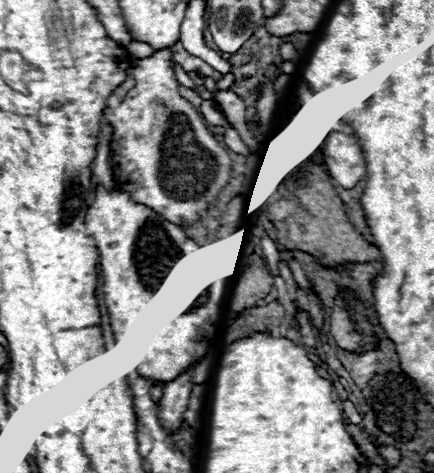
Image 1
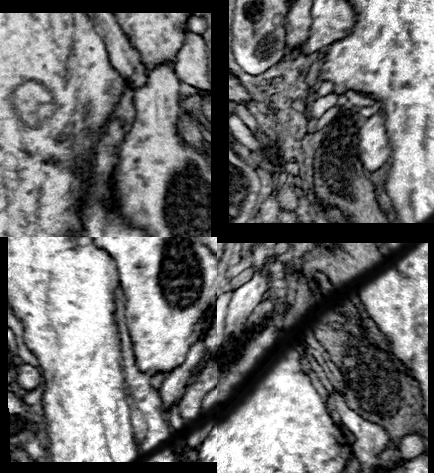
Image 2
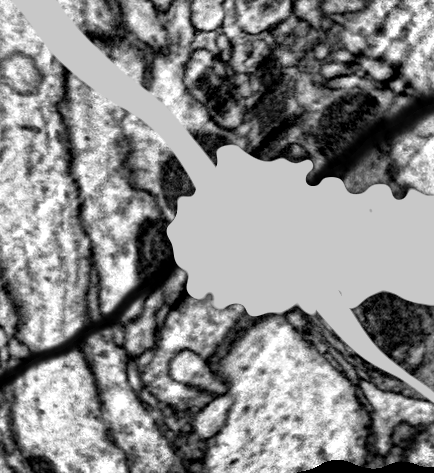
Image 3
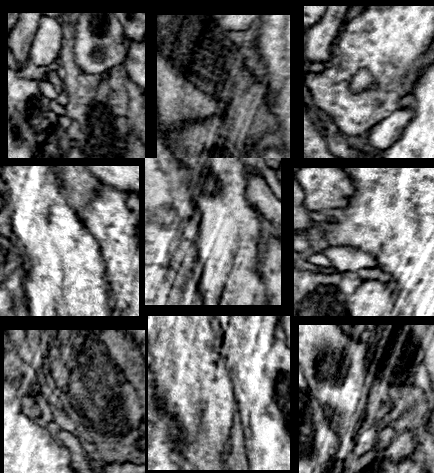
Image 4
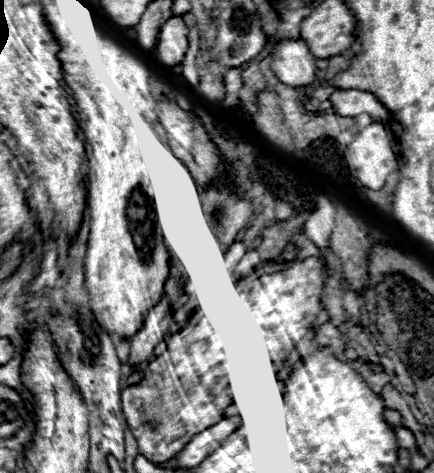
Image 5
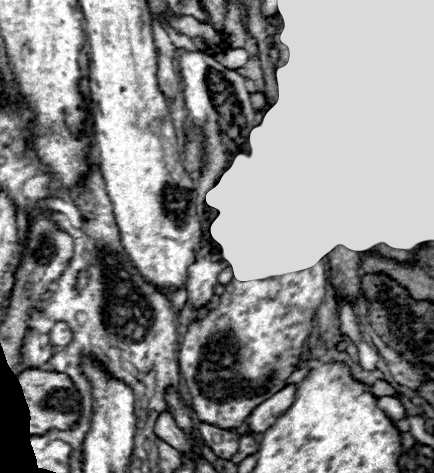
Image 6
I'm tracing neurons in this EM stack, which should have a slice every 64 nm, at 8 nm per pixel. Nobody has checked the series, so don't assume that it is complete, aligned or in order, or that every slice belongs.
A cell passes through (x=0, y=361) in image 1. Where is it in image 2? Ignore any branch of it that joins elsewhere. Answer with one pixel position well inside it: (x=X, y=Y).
(x=30, y=376)

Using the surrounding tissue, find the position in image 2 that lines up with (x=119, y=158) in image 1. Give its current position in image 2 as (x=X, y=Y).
(x=122, y=195)

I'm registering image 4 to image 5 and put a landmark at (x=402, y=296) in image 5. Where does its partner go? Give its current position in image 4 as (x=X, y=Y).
(x=75, y=335)

